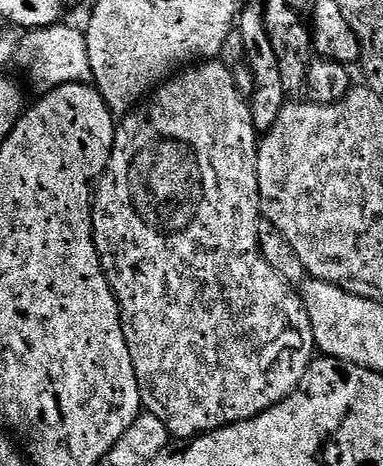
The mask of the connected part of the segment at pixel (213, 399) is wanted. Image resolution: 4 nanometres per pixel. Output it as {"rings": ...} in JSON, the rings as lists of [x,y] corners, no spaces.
{"rings":[[[211,58],[176,71],[118,121],[111,157],[107,169],[97,181],[91,206],[91,232],[95,235],[99,263],[103,265],[107,283],[111,285],[111,293],[115,295],[115,302],[119,306],[119,321],[135,371],[140,405],[159,419],[172,437],[180,436],[183,439],[180,441],[183,442],[202,436],[204,432],[216,432],[230,424],[251,420],[279,404],[301,382],[313,359],[315,343],[311,332],[311,313],[303,304],[302,295],[295,288],[291,289],[287,285],[288,277],[273,270],[259,252],[261,213],[259,187],[255,177],[257,131],[251,123],[248,101],[234,85],[232,69],[228,65],[218,64],[219,62],[218,59]]]}

